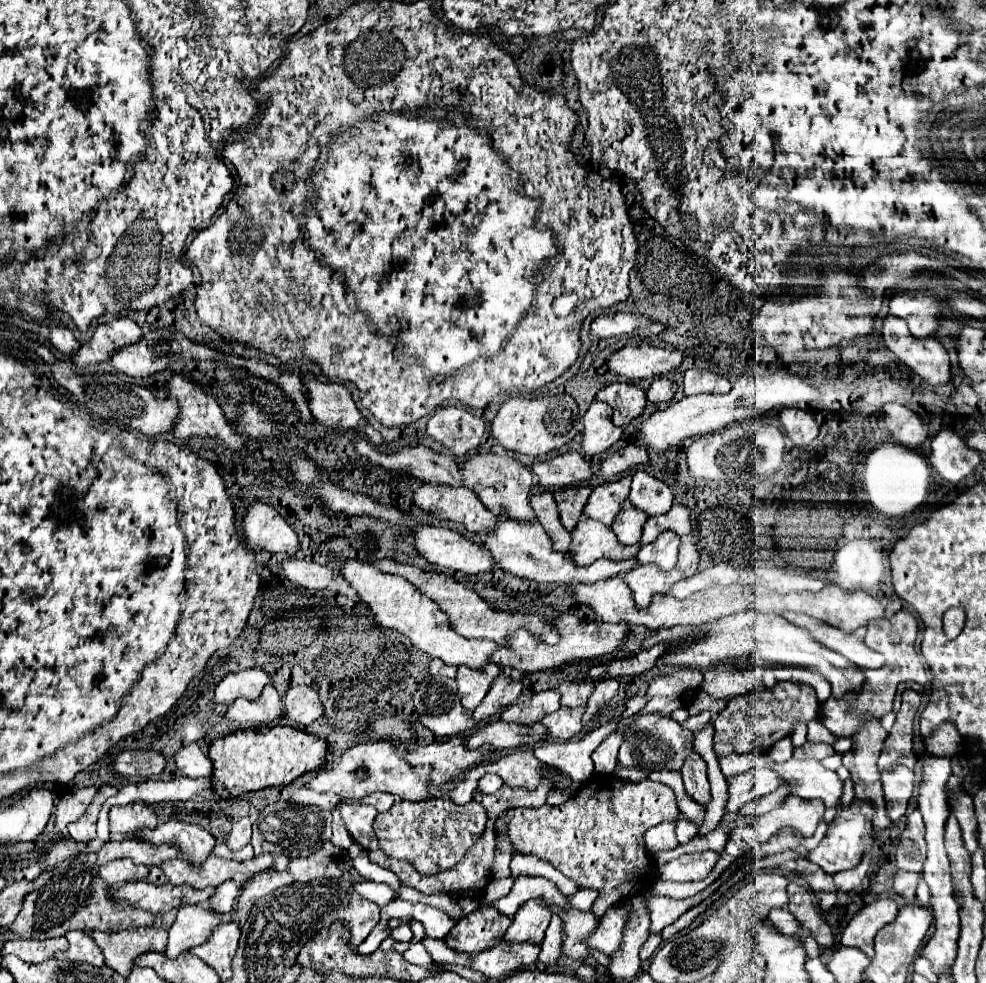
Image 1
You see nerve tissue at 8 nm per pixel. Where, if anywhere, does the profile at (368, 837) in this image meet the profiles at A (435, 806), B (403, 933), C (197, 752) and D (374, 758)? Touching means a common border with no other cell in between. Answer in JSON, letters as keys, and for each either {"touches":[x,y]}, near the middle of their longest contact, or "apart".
{"A":{"touches":[374,831]},"B":"apart","C":"apart","D":{"touches":[352,800]}}

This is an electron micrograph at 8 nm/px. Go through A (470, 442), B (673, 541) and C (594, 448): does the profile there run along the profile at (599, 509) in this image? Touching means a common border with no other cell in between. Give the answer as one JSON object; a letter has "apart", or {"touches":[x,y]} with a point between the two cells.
{"A":"apart","B":"apart","C":"apart"}

